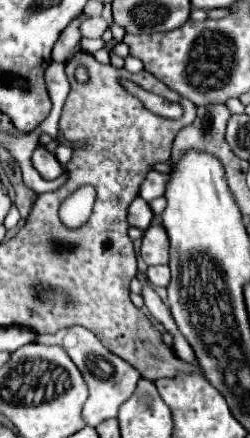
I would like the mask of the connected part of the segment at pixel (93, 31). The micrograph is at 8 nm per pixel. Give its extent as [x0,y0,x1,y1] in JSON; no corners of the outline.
[81,16,109,38]

